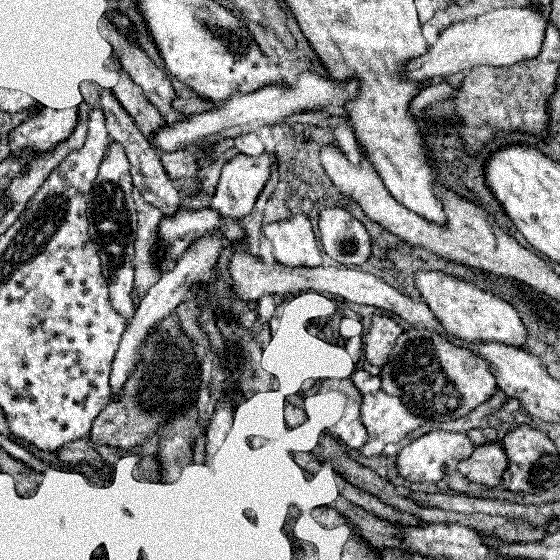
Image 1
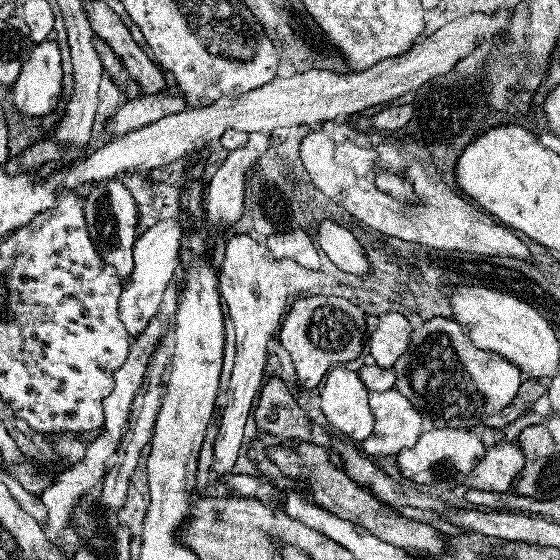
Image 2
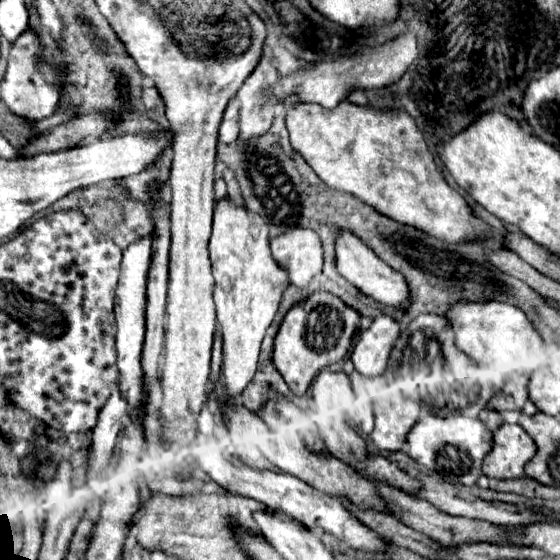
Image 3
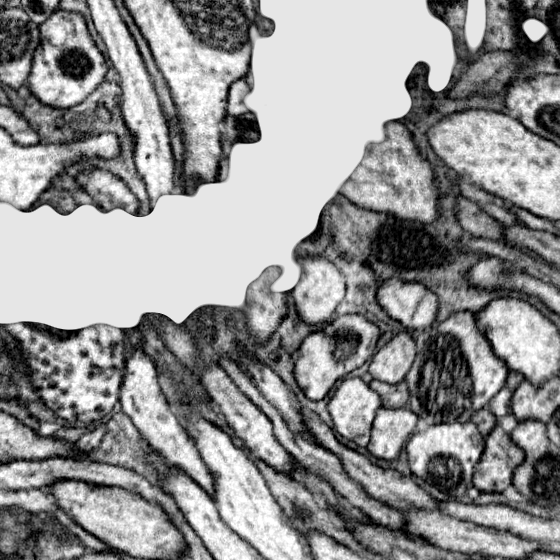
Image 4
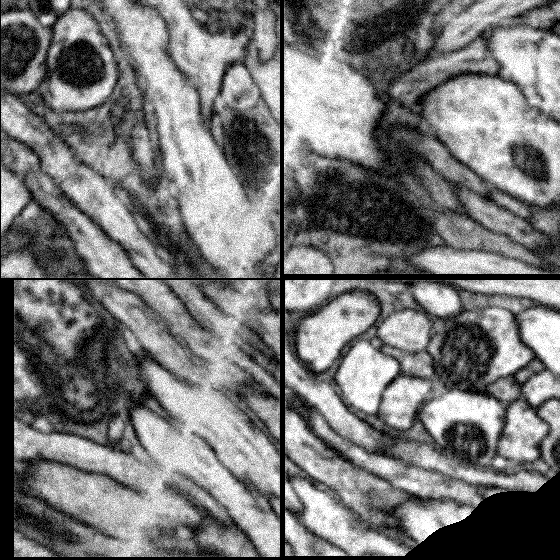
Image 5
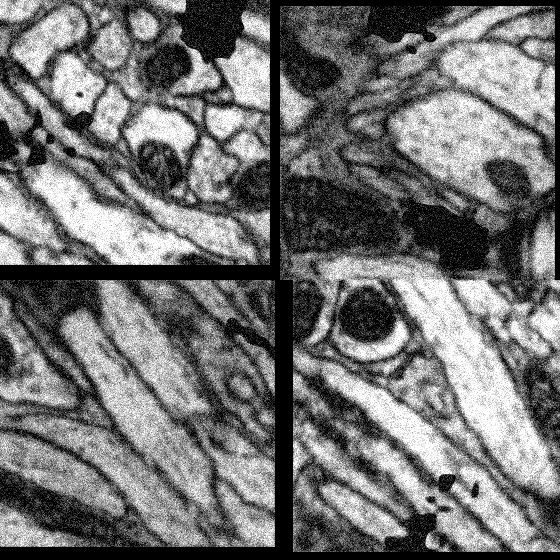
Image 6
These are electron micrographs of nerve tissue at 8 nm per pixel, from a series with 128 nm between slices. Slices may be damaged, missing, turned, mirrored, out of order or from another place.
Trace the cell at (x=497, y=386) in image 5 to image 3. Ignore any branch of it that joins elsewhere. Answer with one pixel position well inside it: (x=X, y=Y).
(x=490, y=418)

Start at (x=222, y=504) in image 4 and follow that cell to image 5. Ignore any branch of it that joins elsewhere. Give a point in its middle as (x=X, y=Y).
(x=242, y=448)

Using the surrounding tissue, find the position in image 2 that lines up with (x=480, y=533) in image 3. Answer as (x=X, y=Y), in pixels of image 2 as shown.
(x=465, y=542)

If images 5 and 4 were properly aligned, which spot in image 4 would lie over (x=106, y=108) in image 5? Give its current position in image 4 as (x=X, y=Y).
(x=104, y=100)

